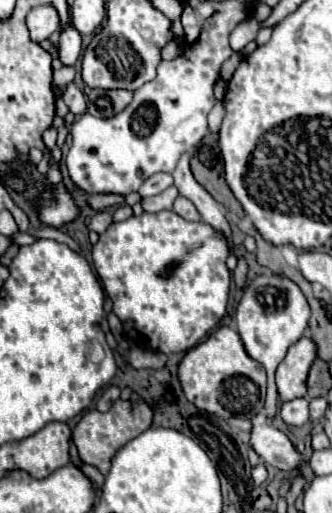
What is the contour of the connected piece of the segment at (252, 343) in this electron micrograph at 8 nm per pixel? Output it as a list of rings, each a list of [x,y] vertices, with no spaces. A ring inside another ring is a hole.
[[[259,275],[243,289],[241,303],[235,311],[235,323],[245,351],[273,375],[277,365],[285,359],[287,349],[301,339],[309,315],[309,303],[297,283],[285,275]]]

